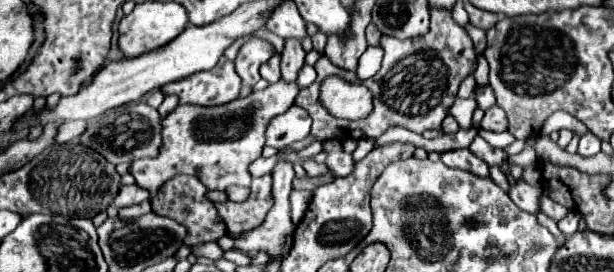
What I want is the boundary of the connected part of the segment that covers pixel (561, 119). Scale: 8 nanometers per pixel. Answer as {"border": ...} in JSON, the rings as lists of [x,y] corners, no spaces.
{"border":[[[554,112],[554,114],[544,122],[540,134],[546,134],[546,136],[548,136],[550,132],[562,130],[562,128],[568,128],[568,130],[580,134],[580,136],[584,136],[584,132],[586,132],[584,124],[580,124],[572,114],[566,114],[566,112]]]}

